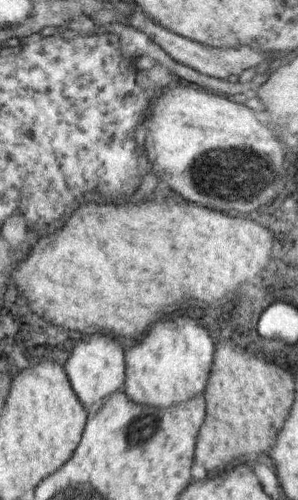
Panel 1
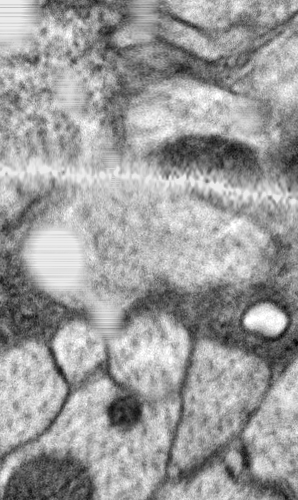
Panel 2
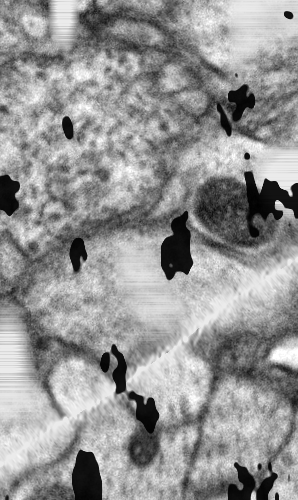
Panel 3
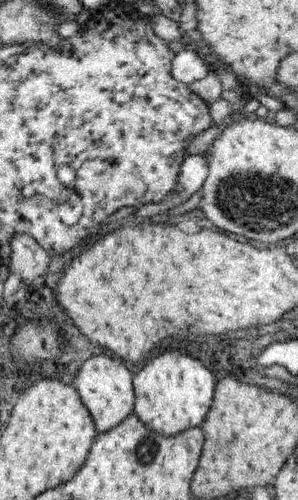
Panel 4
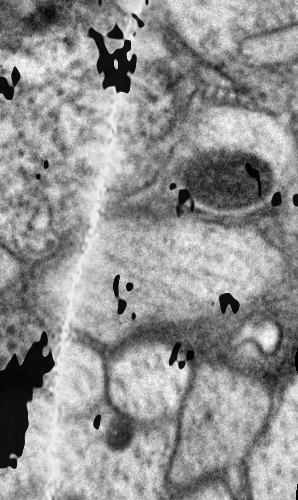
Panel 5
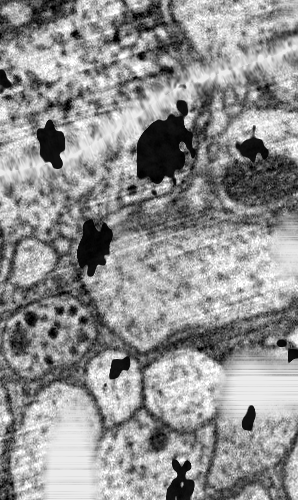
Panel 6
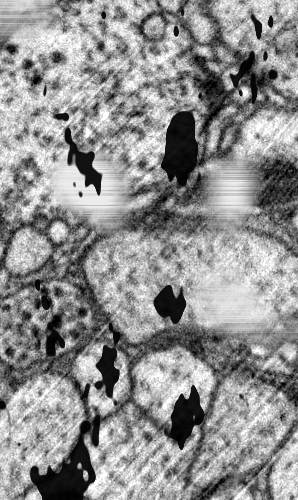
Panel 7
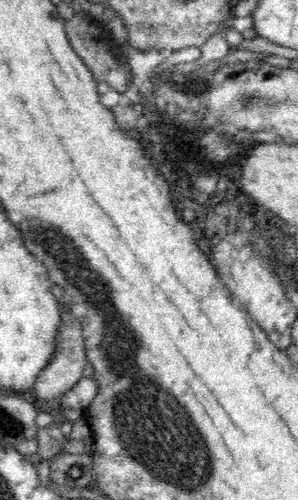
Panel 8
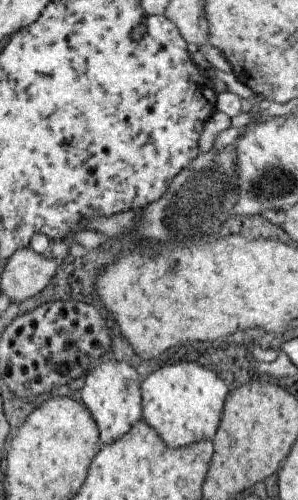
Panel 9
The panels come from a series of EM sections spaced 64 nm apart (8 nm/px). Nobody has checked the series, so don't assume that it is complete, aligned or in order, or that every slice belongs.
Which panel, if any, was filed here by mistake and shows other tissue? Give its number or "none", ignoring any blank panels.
8

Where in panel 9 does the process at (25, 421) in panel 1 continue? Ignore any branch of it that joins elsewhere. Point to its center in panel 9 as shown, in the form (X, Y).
(54, 449)

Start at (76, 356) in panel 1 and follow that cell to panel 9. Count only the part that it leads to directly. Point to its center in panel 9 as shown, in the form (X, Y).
(112, 392)

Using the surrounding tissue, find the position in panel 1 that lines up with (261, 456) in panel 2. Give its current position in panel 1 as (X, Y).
(296, 481)

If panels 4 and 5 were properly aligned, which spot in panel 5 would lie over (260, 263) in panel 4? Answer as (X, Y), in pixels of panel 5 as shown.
(232, 239)

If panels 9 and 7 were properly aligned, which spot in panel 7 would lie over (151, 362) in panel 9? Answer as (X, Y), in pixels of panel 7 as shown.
(145, 349)

